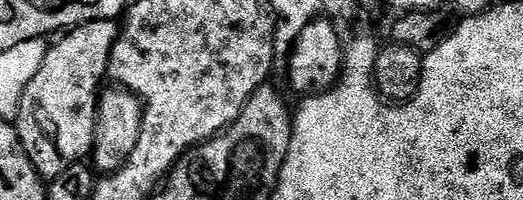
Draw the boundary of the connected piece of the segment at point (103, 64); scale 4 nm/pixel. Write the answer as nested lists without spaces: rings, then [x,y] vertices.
[[[114,19],[85,21],[83,25],[75,25],[65,35],[59,36],[57,38],[59,41],[51,49],[49,46],[45,50],[40,71],[32,75],[32,83],[28,83],[20,99],[16,128],[28,159],[32,159],[36,171],[43,179],[52,179],[56,175],[61,175],[63,171],[68,171],[68,167],[79,164],[83,159],[91,156],[98,127],[100,90],[110,71],[110,56],[114,44],[118,41],[119,32],[119,22]]]

